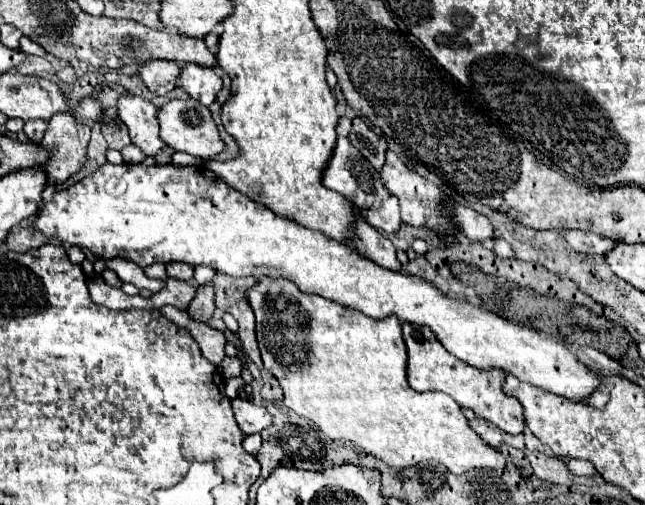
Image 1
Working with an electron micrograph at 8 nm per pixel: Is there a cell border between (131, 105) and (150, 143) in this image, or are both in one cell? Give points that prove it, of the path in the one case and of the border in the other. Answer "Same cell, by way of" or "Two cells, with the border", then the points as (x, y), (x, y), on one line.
Same cell, by way of (141, 118)

